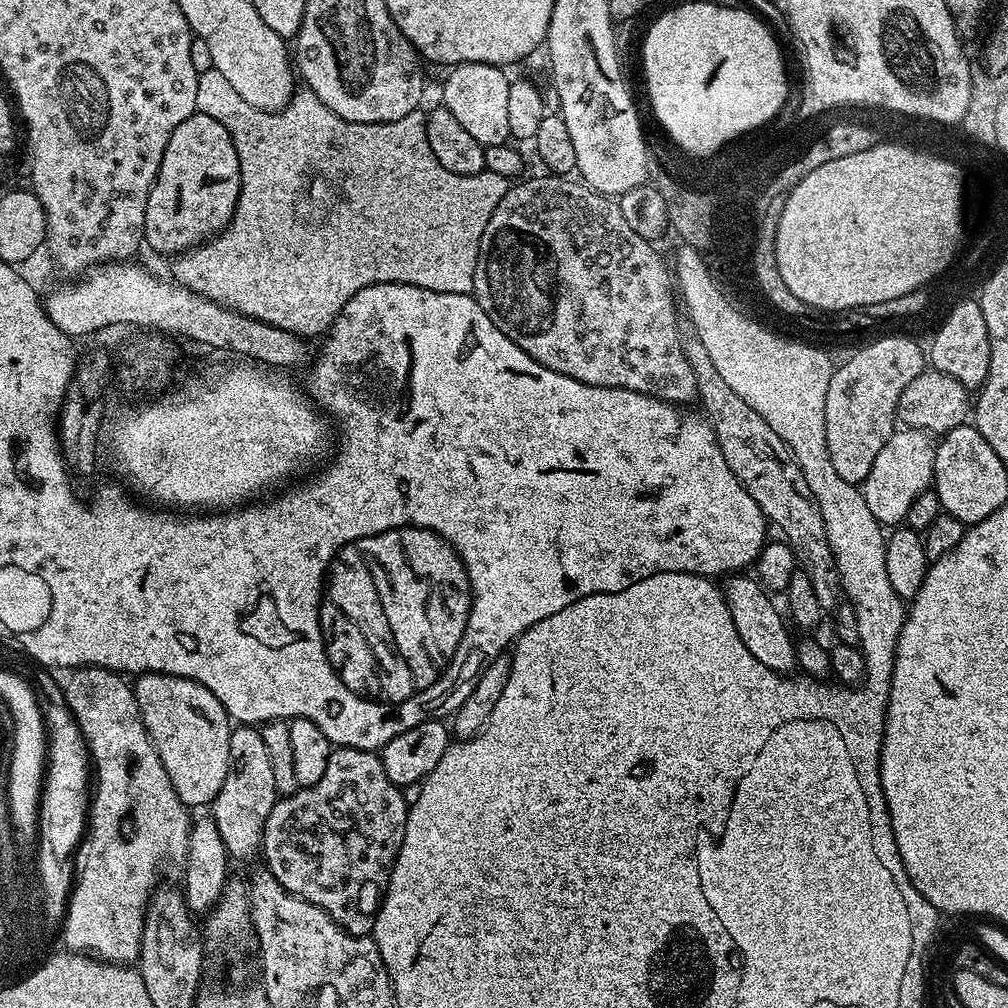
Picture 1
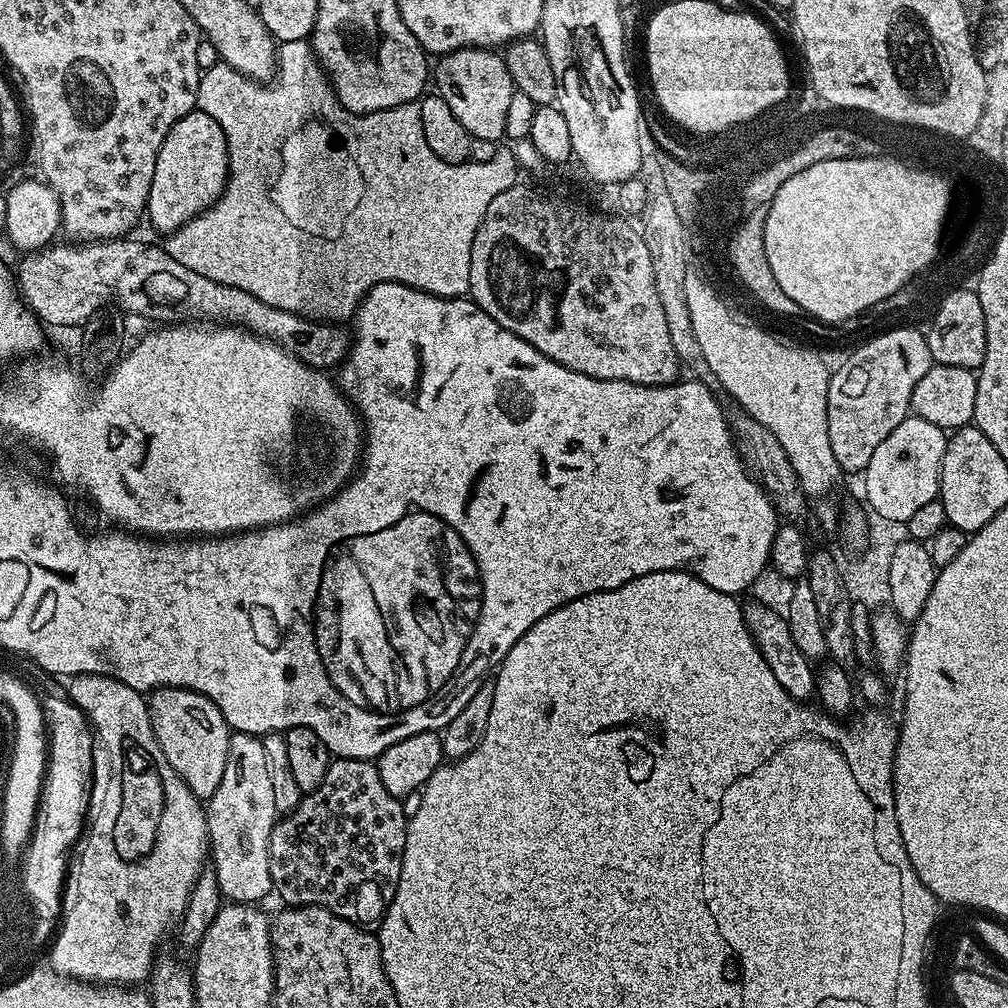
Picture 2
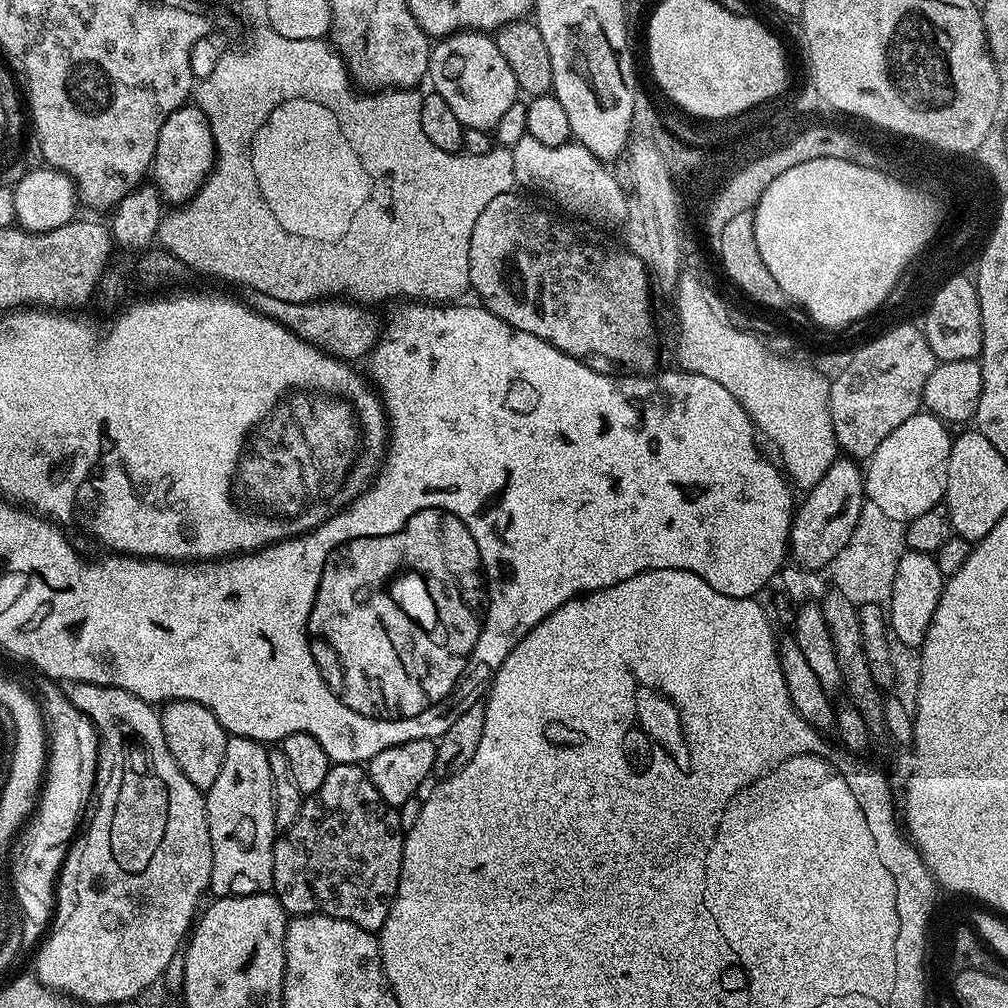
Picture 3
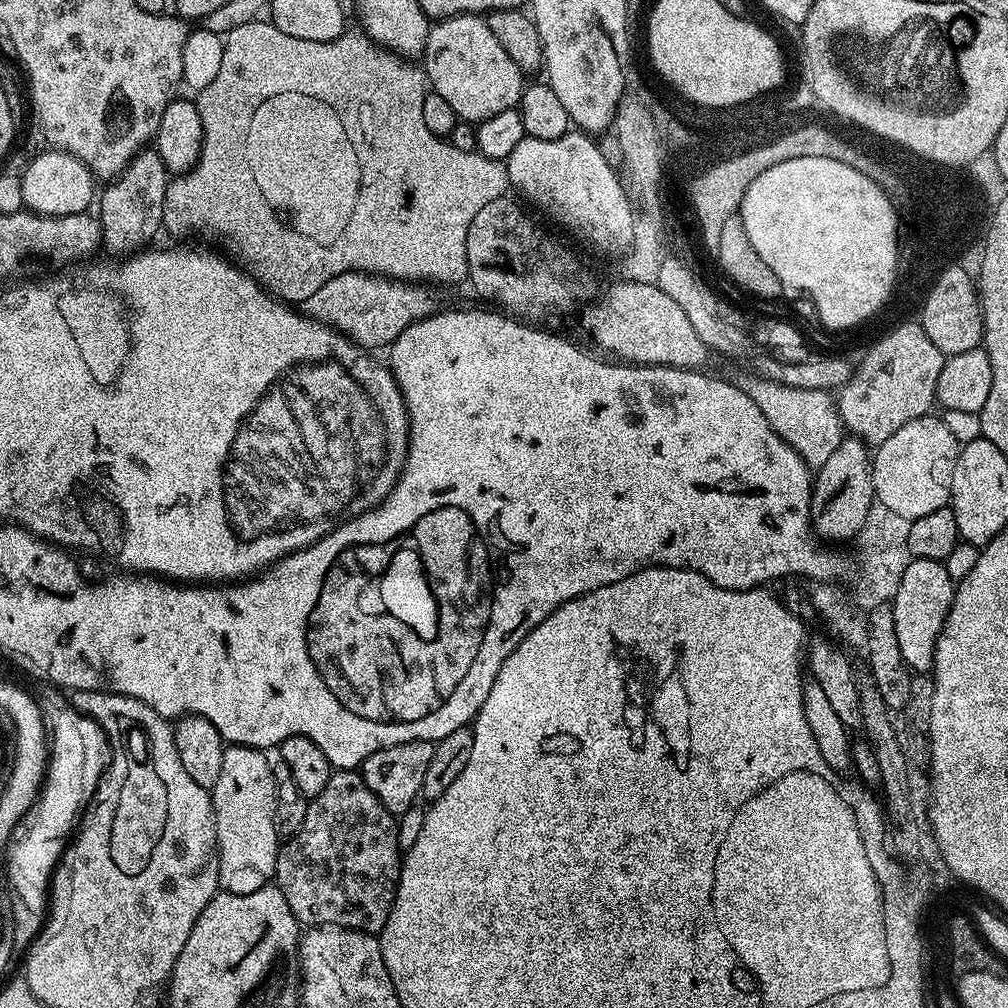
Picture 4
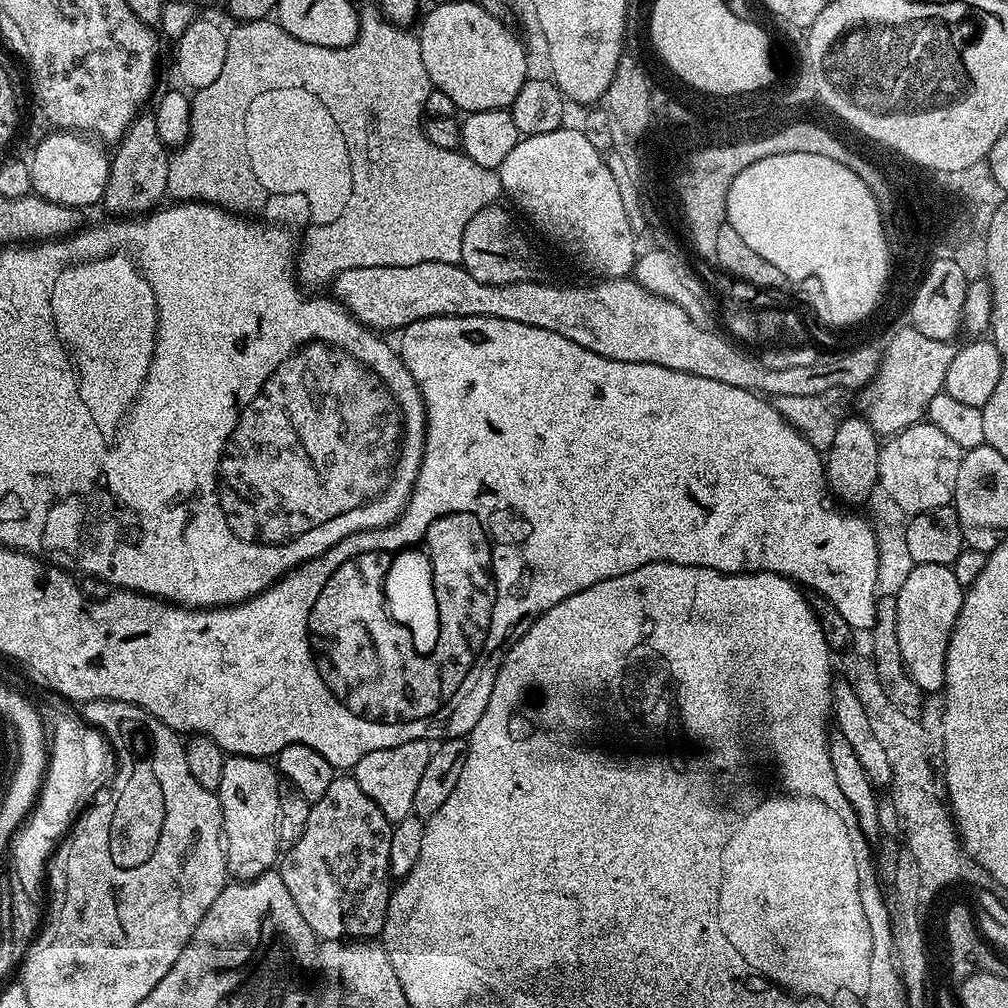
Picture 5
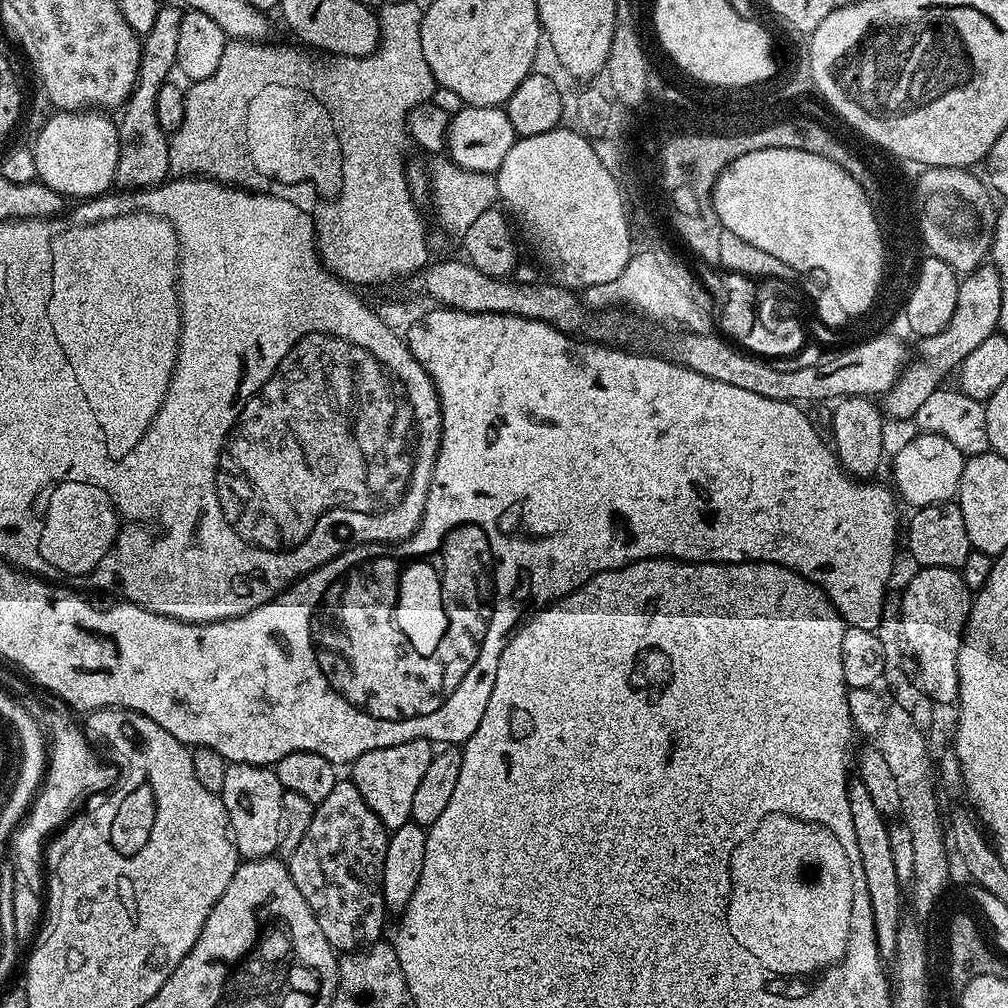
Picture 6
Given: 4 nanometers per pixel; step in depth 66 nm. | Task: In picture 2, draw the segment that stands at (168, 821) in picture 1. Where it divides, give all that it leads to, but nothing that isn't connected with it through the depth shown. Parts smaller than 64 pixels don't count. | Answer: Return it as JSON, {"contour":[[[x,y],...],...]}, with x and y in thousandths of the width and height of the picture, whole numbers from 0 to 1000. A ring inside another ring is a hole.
{"contour":[[[101,669],[69,671],[65,679],[67,693],[83,705],[93,723],[94,737],[98,745],[103,745],[103,763],[94,767],[85,824],[75,834],[67,854],[62,912],[50,937],[50,960],[84,976],[135,978],[138,972],[148,971],[155,936],[182,908],[187,889],[203,860],[208,845],[204,802],[181,776],[173,760],[165,756],[165,748],[153,732],[146,693],[140,687]]]}

